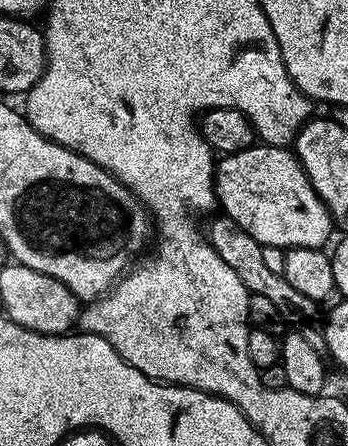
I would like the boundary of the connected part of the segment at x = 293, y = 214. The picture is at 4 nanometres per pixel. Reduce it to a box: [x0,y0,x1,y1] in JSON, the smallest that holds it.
[214,145,332,248]

